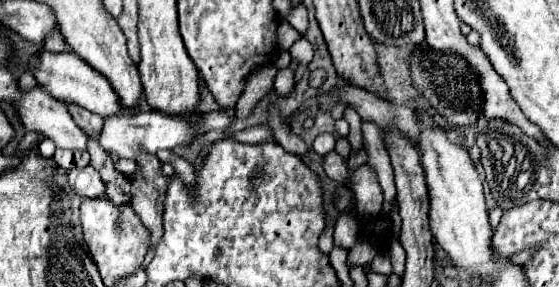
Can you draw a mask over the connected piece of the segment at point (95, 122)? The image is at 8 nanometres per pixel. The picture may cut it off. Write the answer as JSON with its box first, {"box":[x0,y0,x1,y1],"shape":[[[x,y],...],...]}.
{"box":[65,102,103,136],"shape":[[[69,102],[69,104],[65,104],[65,106],[67,106],[69,114],[73,116],[73,120],[75,120],[85,132],[91,132],[91,136],[95,136],[95,132],[99,132],[99,128],[103,126],[103,118],[101,118],[101,116],[95,116],[93,112],[89,112],[89,110],[85,110],[85,108],[73,104],[73,102]]]}

